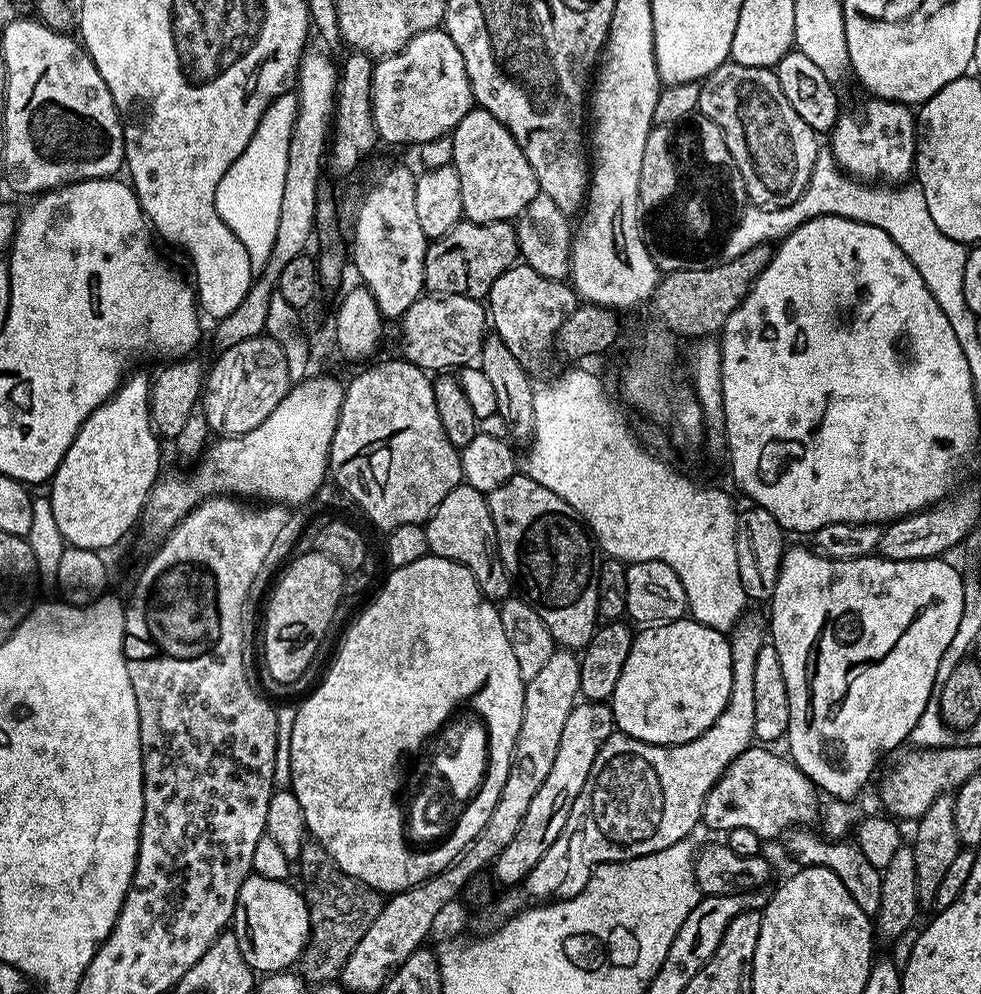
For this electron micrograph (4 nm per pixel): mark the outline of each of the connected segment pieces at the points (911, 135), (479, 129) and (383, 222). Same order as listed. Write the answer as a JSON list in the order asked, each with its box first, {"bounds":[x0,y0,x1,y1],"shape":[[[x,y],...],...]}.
[{"bounds":[830,98,916,182],"shape":[[[875,98],[869,99],[869,104],[861,110],[860,116],[848,116],[848,114],[842,114],[836,119],[836,125],[832,127],[830,133],[830,139],[832,139],[832,145],[830,145],[830,151],[832,153],[832,159],[836,161],[836,167],[841,172],[847,174],[851,179],[859,180],[861,182],[904,182],[913,175],[914,165],[916,163],[916,116],[913,109],[907,104],[899,104],[897,100],[877,100]]]},{"bounds":[450,106,540,224],"shape":[[[474,106],[450,137],[453,140],[451,163],[458,170],[458,186],[462,186],[463,219],[473,224],[493,224],[520,217],[522,210],[534,202],[540,188],[526,154],[522,154],[522,146],[514,142],[514,134],[494,114]]]},{"bounds":[350,168,430,318],"shape":[[[392,168],[389,172],[384,172],[376,180],[376,185],[369,190],[364,196],[364,201],[360,204],[360,209],[356,212],[356,230],[352,234],[352,252],[350,248],[350,260],[356,263],[356,272],[361,276],[363,287],[368,288],[370,294],[373,295],[374,302],[377,303],[378,310],[384,318],[396,316],[402,318],[406,314],[406,310],[410,310],[410,306],[416,300],[419,300],[425,291],[424,286],[424,259],[426,258],[426,250],[430,243],[428,237],[422,234],[422,226],[418,222],[418,205],[414,202],[414,186],[416,185],[417,173],[411,172],[408,168]]]}]

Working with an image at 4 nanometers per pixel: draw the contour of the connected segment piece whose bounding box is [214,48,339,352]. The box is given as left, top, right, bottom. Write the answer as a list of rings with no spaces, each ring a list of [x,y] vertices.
[[[307,49],[297,72],[296,93],[299,102],[294,130],[291,132],[290,151],[287,155],[285,185],[283,186],[281,209],[279,211],[278,232],[275,234],[274,247],[270,250],[266,266],[253,279],[252,286],[241,305],[217,321],[214,344],[217,351],[224,351],[242,341],[261,335],[265,331],[266,317],[279,275],[291,259],[303,255],[310,238],[313,239],[316,227],[317,190],[321,187],[320,174],[328,148],[335,112],[335,97],[339,83],[337,63],[332,62],[327,51]]]

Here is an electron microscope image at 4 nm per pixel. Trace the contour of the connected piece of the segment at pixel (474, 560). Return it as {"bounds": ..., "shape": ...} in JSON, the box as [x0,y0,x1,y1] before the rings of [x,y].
{"bounds":[424,482,514,602],"shape":[[[462,482],[450,490],[446,498],[442,498],[442,502],[428,517],[424,529],[429,553],[466,566],[466,570],[474,574],[474,582],[478,582],[482,594],[489,600],[503,602],[513,595],[514,581],[500,560],[494,518],[490,518],[490,506],[485,493]]]}

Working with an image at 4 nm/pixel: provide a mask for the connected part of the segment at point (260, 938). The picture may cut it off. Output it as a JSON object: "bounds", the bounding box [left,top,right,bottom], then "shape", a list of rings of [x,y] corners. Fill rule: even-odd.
{"bounds":[234,874,311,974],"shape":[[[250,874],[242,882],[236,899],[234,931],[242,958],[256,974],[271,974],[291,969],[299,961],[308,942],[311,922],[304,893],[291,888],[288,880],[262,878]]]}

